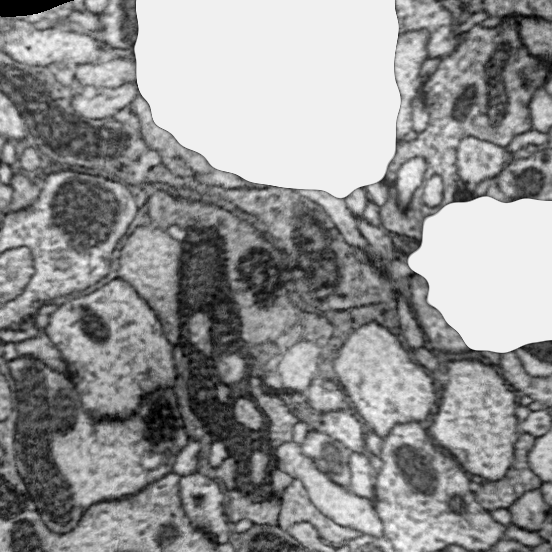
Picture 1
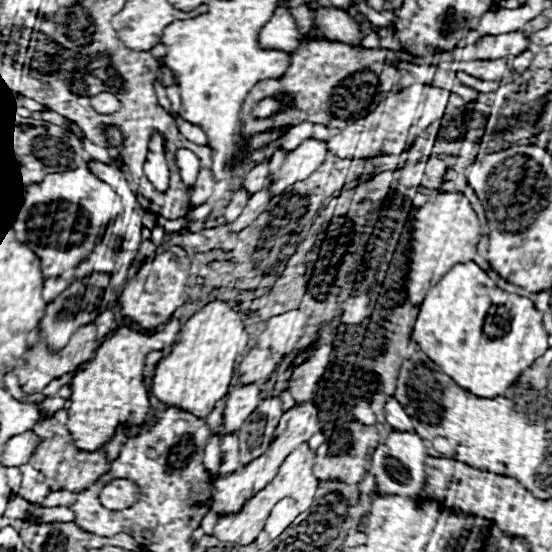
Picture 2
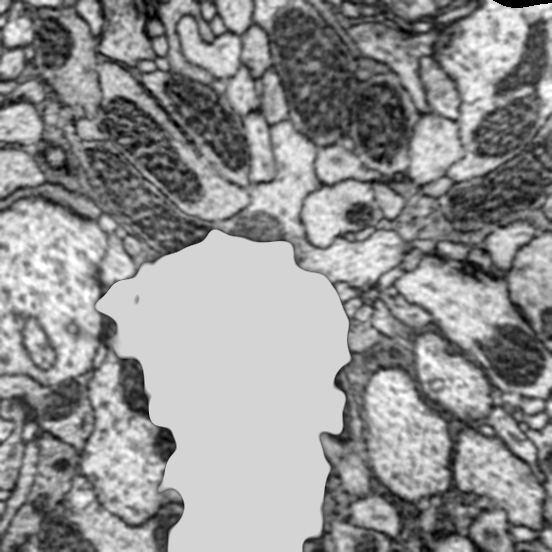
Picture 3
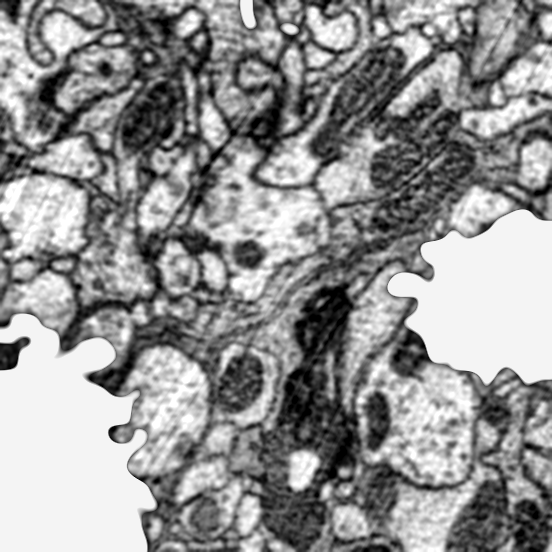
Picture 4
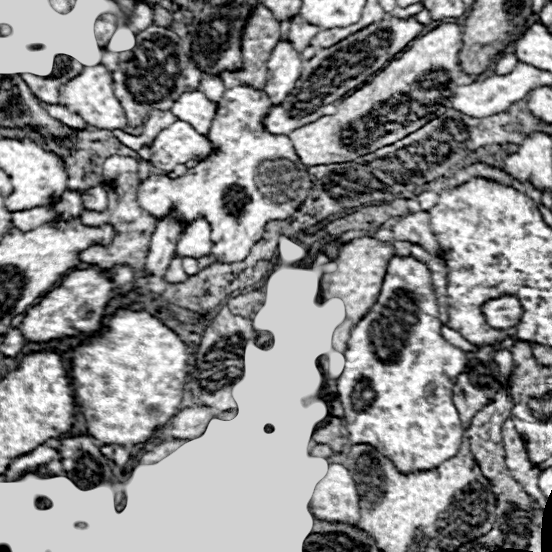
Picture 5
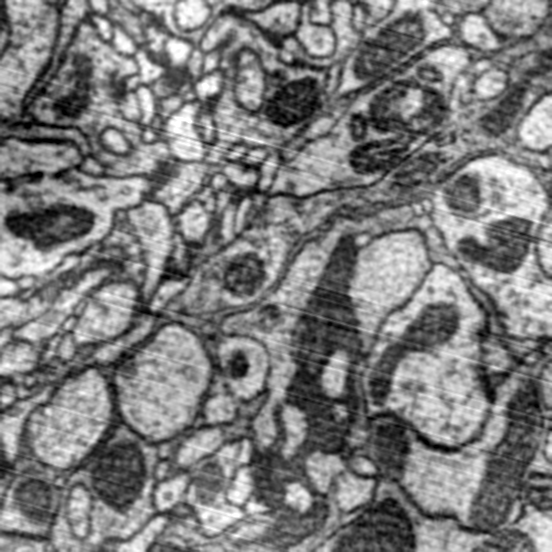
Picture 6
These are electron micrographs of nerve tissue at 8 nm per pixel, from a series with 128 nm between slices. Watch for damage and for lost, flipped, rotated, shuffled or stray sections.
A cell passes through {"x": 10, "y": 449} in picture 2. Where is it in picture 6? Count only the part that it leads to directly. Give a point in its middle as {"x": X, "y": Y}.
{"x": 10, "y": 429}

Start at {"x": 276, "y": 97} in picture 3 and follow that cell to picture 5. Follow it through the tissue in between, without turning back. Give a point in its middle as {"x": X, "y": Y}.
{"x": 262, "y": 36}

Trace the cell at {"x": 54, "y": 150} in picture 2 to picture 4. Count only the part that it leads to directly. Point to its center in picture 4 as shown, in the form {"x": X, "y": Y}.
{"x": 75, "y": 157}

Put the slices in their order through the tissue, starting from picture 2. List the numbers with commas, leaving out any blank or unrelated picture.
2, 1, 6, 4, 5, 3

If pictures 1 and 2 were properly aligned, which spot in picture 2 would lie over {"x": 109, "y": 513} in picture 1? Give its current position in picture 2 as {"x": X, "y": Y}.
{"x": 495, "y": 504}

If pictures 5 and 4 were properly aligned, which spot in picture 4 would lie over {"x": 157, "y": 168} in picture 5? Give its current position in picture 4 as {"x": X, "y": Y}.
{"x": 153, "y": 224}

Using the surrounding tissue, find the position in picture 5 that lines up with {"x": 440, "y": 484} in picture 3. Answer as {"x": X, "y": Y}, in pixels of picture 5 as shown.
{"x": 90, "y": 439}

